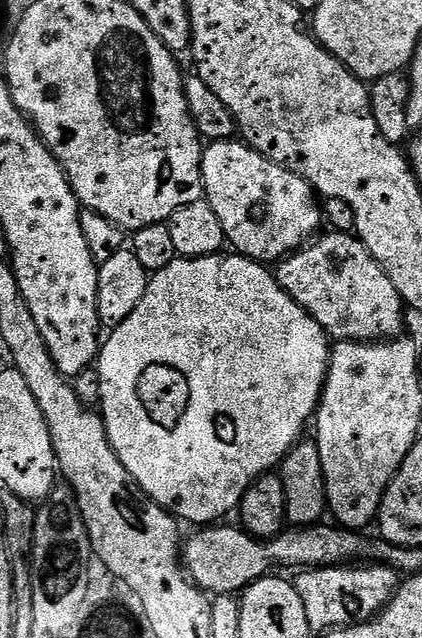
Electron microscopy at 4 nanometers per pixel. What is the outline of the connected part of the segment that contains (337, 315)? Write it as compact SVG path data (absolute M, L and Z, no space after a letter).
M333 231L324 233L277 262L280 287L284 287L331 338L343 341L397 338L403 332L404 302L392 279L382 270L382 264L357 236Z

